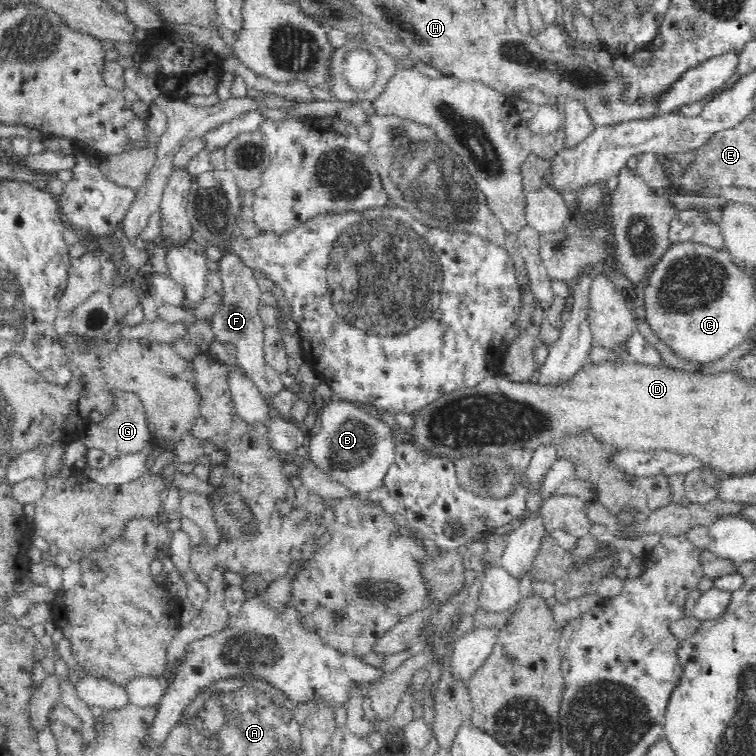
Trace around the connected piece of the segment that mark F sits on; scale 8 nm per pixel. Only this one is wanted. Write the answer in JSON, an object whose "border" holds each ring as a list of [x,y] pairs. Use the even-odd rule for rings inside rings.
{"border":[[[225,256],[220,260],[217,275],[223,289],[222,301],[214,317],[211,318],[211,325],[216,340],[234,342],[238,346],[238,356],[236,356],[234,364],[240,364],[244,367],[247,379],[252,379],[261,395],[269,401],[280,394],[283,383],[280,380],[280,374],[268,366],[263,359],[264,343],[262,340],[264,340],[265,327],[257,312],[262,303],[260,299],[262,292],[258,288],[253,273],[254,270],[241,266],[240,259],[236,256]]]}

